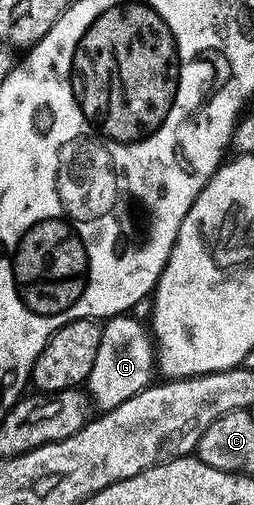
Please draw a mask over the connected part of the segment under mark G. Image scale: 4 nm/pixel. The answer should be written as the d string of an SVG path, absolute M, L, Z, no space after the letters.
M117 317L107 320L102 337L102 349L98 349L98 361L94 365L94 373L90 373L86 384L93 404L104 413L118 409L118 405L130 401L130 397L134 397L153 386L154 378L152 379L152 374L155 376L158 371L158 351L154 346L153 336L145 324L143 327L138 320L132 318Z

